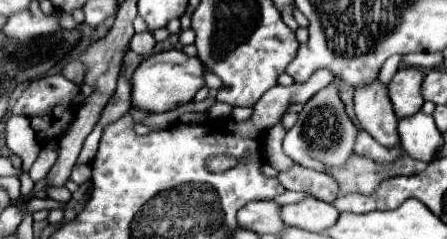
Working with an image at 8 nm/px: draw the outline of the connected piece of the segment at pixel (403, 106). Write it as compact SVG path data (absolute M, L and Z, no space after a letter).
M401 67L393 75L391 83L387 85L387 91L399 119L411 117L421 109L423 105L421 83L423 83L423 73L415 67Z

